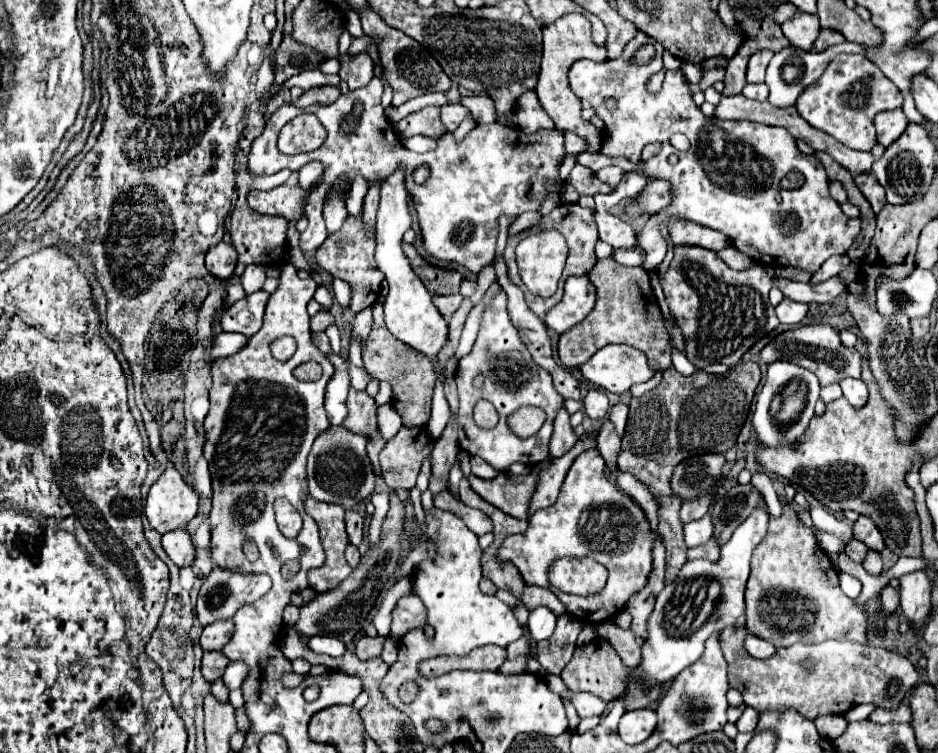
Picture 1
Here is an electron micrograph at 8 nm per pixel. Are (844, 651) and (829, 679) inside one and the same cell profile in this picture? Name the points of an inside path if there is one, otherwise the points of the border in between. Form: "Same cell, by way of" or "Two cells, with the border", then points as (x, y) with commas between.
Same cell, by way of (832, 661)

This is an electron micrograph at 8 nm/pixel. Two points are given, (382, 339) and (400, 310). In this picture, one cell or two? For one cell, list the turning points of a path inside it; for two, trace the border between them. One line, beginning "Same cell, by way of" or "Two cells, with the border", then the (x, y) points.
Two cells, with the border (381, 303), (384, 309), (387, 329), (400, 342), (403, 342), (403, 345), (411, 346), (411, 349), (424, 353), (432, 363), (436, 376)

